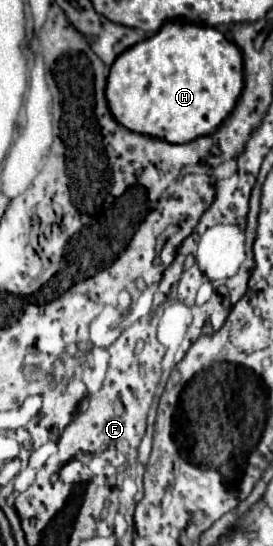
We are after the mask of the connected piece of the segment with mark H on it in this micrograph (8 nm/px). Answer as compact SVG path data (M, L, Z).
M168 22L154 36L130 46L114 60L104 92L114 120L130 132L154 136L170 144L184 144L212 134L222 124L222 120L232 112L242 92L242 84L242 54L234 42L226 40L226 36L212 26Z

